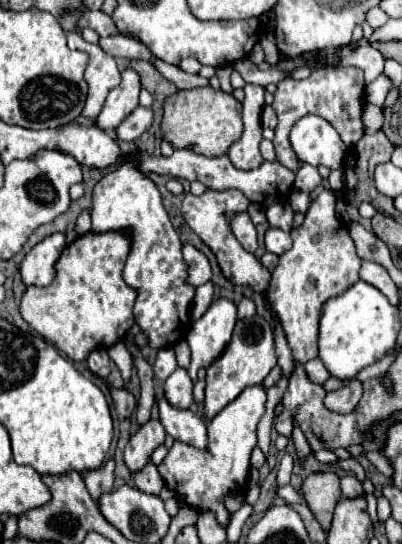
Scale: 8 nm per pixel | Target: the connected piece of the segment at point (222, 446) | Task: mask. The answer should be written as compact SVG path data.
M262 386L244 388L236 400L222 408L208 424L208 450L174 442L164 462L158 466L162 480L184 498L184 502L196 512L212 510L220 524L228 524L230 512L222 504L222 496L228 492L244 492L250 470L250 452L256 446L256 426L264 416L266 390Z

